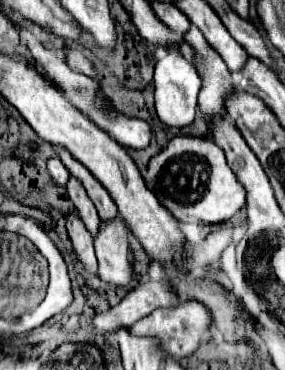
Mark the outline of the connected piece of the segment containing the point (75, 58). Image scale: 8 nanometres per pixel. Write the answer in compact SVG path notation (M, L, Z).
M65 45L65 49L67 49L67 61L69 61L71 69L75 69L75 71L79 71L79 73L85 73L85 75L89 75L89 77L93 77L93 79L97 79L97 71L95 71L95 67L91 65L91 61L87 61L79 51L73 51L73 49L69 49L67 45Z

